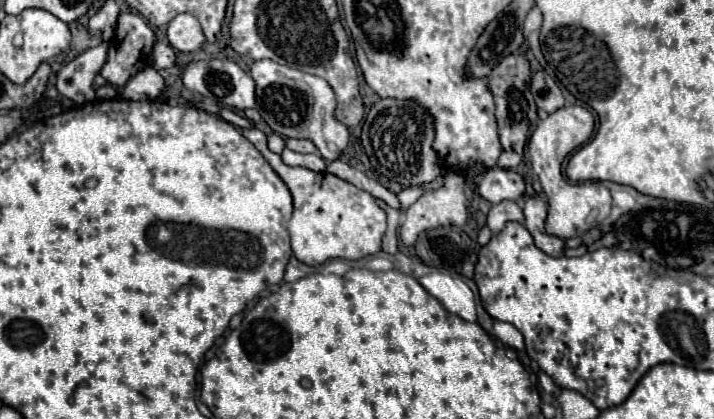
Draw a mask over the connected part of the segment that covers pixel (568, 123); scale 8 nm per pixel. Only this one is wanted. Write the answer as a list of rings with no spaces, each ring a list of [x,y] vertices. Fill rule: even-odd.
[[[564,106],[558,112],[550,114],[544,118],[536,130],[530,136],[528,142],[528,154],[530,154],[530,164],[534,174],[538,176],[546,196],[548,196],[548,220],[546,220],[546,232],[558,238],[572,238],[572,236],[582,236],[590,228],[596,228],[602,224],[612,206],[612,196],[610,190],[597,181],[586,181],[583,183],[570,183],[564,180],[560,172],[560,164],[566,155],[580,148],[594,130],[594,116],[582,108],[582,106]]]

